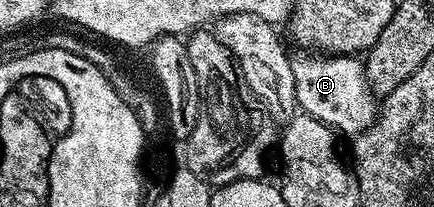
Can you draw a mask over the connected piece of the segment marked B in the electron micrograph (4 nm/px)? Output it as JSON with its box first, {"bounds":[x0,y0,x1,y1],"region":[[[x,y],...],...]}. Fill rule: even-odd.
{"bounds":[289,54,379,138],"region":[[[297,54],[289,61],[295,74],[297,108],[311,118],[319,118],[334,133],[355,138],[377,119],[379,100],[365,73],[365,65],[356,55]]]}

